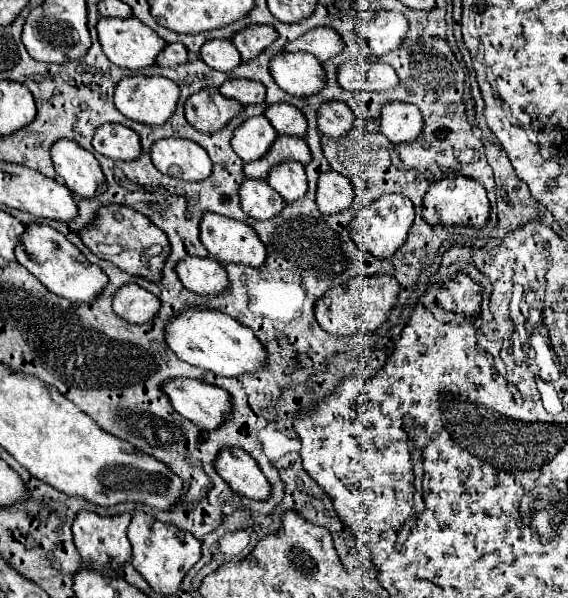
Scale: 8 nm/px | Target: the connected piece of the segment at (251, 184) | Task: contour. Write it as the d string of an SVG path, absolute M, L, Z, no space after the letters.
M252 179L240 185L240 203L244 213L256 221L270 221L284 209L284 199L266 181Z

